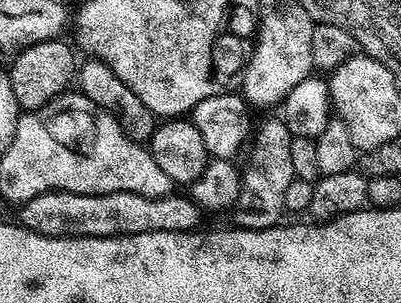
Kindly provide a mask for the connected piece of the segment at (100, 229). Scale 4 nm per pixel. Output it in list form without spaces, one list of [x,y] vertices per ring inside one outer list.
[[[39,191],[28,195],[19,207],[18,226],[37,233],[41,237],[54,239],[76,239],[77,237],[117,237],[137,233],[194,232],[200,226],[199,207],[186,194],[172,193],[156,199],[141,197],[141,193],[107,193],[86,195],[68,191]]]

